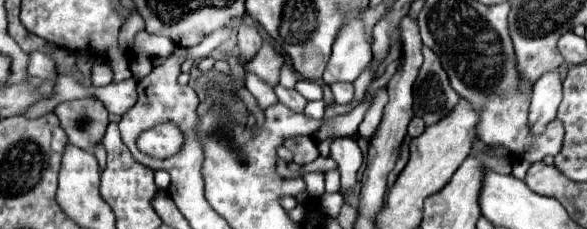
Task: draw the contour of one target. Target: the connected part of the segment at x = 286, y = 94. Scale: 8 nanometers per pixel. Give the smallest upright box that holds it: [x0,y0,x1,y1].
[275,84,307,110]

